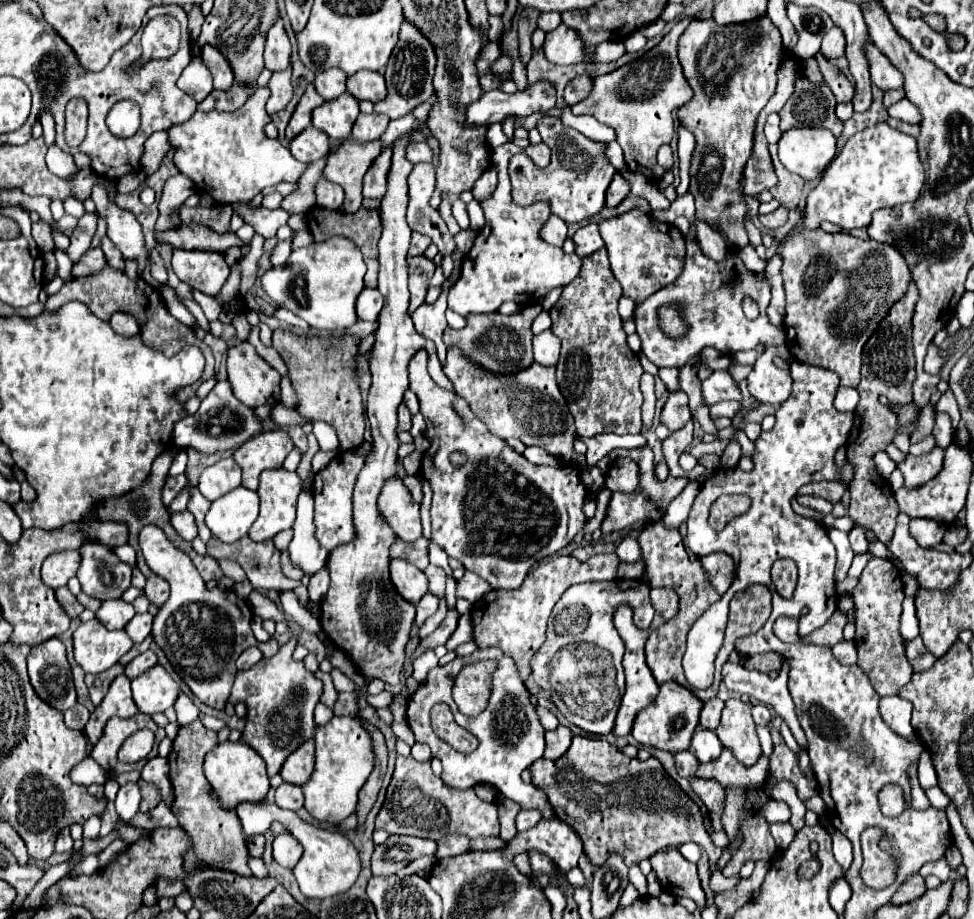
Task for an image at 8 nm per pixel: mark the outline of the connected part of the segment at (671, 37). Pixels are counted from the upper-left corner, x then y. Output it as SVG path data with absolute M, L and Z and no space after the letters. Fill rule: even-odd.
M691 17L677 21L677 25L673 25L673 29L661 39L661 43L643 53L639 59L615 69L613 73L593 77L593 89L589 97L571 107L573 115L593 115L597 121L613 127L617 131L617 143L625 153L627 167L649 179L661 179L663 175L663 169L657 165L655 155L661 145L673 139L673 111L677 111L693 97L693 91L685 81L677 57L679 37L689 23Z

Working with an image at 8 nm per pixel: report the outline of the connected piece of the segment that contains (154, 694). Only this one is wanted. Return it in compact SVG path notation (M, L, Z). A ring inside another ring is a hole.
M155 665L153 669L131 681L131 691L137 709L145 715L153 715L173 707L179 695L179 685L161 665Z

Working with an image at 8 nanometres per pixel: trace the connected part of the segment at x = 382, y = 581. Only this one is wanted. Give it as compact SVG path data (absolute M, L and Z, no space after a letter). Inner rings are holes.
M407 135L399 137L393 145L393 165L389 171L389 189L381 199L381 221L383 235L379 239L379 291L385 297L385 305L379 313L379 327L375 331L375 343L371 347L371 375L373 383L367 399L367 417L373 433L373 451L365 463L365 469L359 473L353 493L353 521L357 527L357 539L339 545L329 553L329 575L331 585L327 595L321 601L323 617L319 617L325 635L345 651L351 661L357 665L359 673L365 679L381 679L383 683L397 685L403 659L405 645L409 641L411 623L415 619L415 605L401 599L393 583L389 581L389 547L395 541L395 533L381 519L377 511L377 497L387 477L397 475L395 459L397 459L397 407L403 401L403 395L409 387L407 381L407 363L415 355L417 349L429 351L428 371L432 379L440 387L453 391L452 383L446 377L440 365L433 341L419 335L409 317L409 289L407 289L407 249L411 241L411 229L405 221L405 205L407 205L407 177L411 173L411 163L405 159L405 147L409 139Z

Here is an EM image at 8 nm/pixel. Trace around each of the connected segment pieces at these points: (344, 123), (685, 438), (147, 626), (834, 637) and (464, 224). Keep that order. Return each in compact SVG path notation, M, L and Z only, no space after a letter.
M343 93L333 101L325 101L317 109L313 109L311 125L325 131L333 141L345 139L351 135L351 127L359 115L359 101Z
M689 421L679 431L669 433L669 437L663 441L663 453L665 453L667 465L669 465L669 473L673 477L691 477L691 479L698 479L705 472L705 467L700 464L690 472L685 472L679 467L679 455L691 445L691 441L693 441L693 421Z
M149 613L135 615L135 617L125 625L125 631L127 631L127 635L131 637L133 643L141 643L141 641L151 633L151 623L153 623L153 617L151 617Z
M835 609L833 617L825 625L806 636L803 641L833 647L833 645L837 645L837 643L843 641L843 627L845 627L845 623L847 623L845 613L839 611L839 609Z
M455 201L453 203L453 217L455 217L455 221L459 223L461 229L467 229L469 227L469 217L467 217L465 203L461 203L461 201Z

